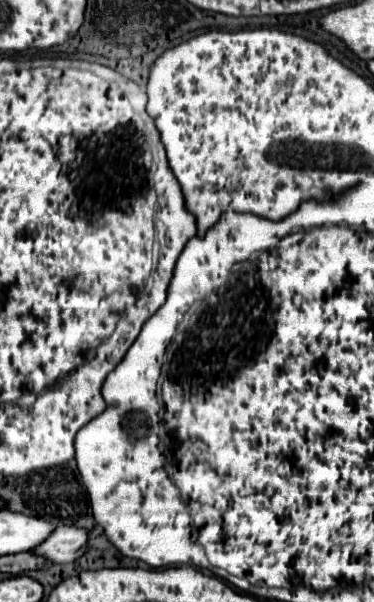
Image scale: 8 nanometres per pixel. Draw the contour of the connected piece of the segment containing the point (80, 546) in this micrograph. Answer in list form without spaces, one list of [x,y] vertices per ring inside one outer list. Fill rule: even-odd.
[[[58,526],[42,544],[34,548],[32,554],[48,560],[50,564],[66,564],[84,554],[86,540],[86,530],[76,526]]]

